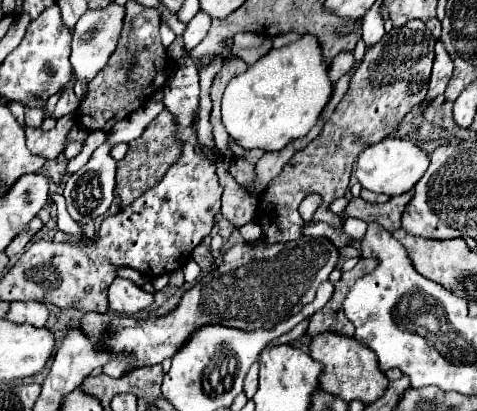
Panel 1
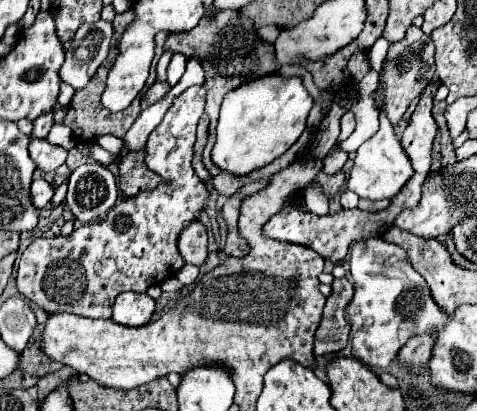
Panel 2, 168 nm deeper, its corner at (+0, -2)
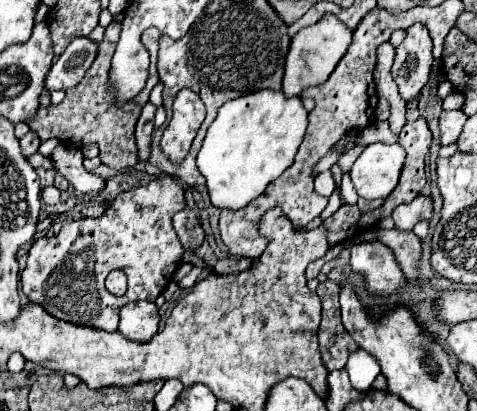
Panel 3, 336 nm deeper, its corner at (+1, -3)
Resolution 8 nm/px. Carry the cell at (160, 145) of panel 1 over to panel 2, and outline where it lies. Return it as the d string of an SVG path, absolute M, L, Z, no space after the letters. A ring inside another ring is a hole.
M131 151L119 163L119 189L125 197L133 197L145 189L153 189L161 177L145 165L147 151Z

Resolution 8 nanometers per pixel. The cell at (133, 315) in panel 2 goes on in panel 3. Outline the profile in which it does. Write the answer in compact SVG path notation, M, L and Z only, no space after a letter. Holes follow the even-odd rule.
M132 302L120 310L120 334L134 342L150 342L158 332L160 314L154 302Z

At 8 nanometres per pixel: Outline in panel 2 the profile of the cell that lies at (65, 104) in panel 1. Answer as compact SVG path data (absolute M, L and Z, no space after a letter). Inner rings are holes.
M51 111L51 113L45 113L45 115L37 117L37 119L33 121L35 129L33 129L31 137L39 137L39 139L47 137L47 133L49 133L49 129L51 129L51 125L53 125L53 115L55 115L55 113Z

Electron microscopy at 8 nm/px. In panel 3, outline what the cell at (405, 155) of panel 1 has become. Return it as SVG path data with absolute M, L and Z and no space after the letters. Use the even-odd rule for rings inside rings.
M370 144L350 170L356 192L366 198L386 198L398 184L404 150L398 144Z

